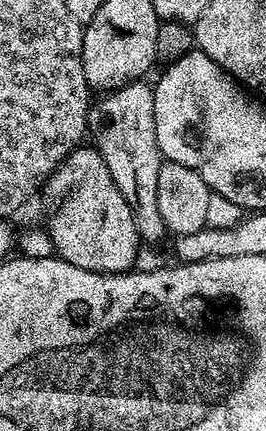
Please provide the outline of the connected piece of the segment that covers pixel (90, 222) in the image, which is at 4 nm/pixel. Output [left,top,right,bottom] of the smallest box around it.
[41,144,141,274]

